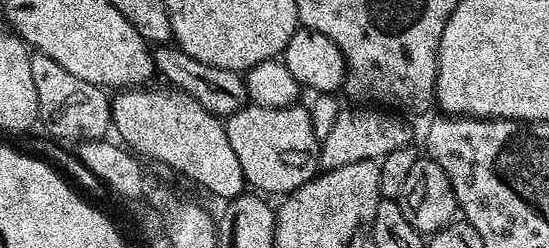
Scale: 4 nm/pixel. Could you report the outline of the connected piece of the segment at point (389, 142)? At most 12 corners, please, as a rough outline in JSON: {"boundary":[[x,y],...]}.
{"boundary":[[340,110],[320,142],[324,170],[379,161],[414,142],[404,116]]}

